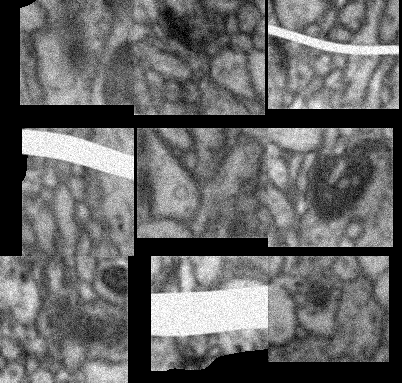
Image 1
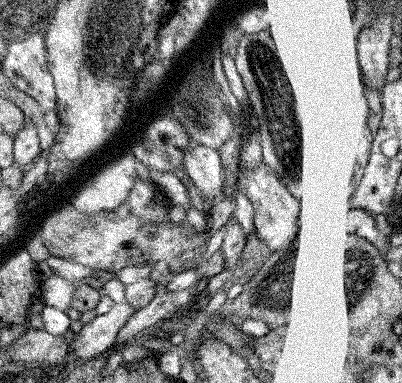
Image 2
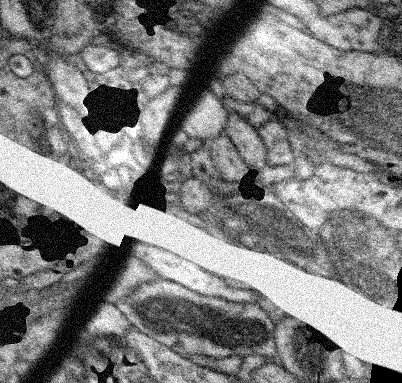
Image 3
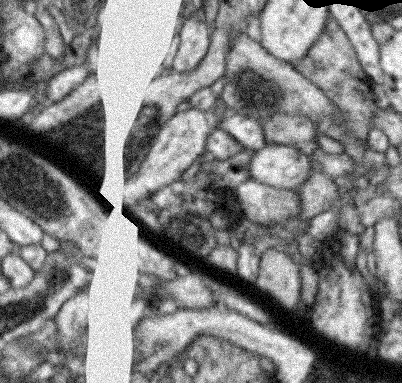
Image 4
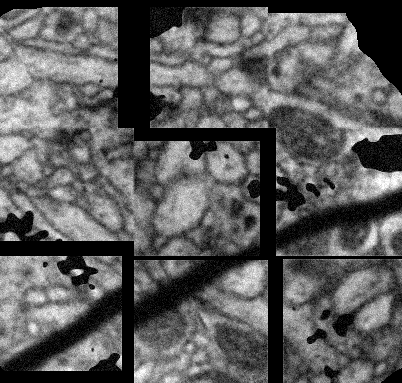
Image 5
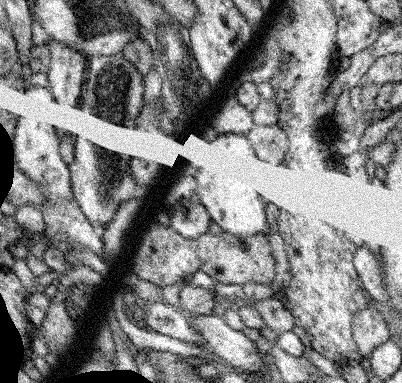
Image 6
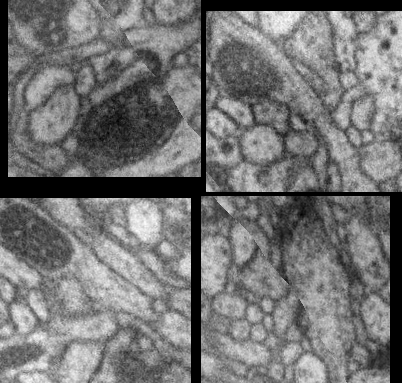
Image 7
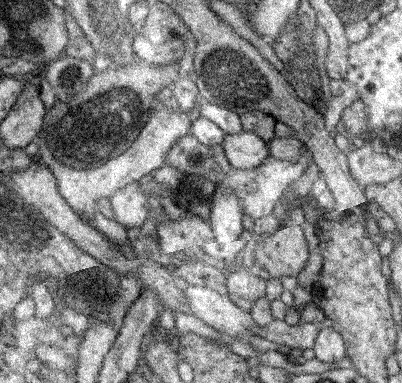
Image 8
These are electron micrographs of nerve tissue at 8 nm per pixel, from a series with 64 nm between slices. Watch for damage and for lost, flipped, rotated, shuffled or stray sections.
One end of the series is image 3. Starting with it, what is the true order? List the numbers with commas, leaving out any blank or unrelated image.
3, 2, 6, 1, 5, 8, 7, 4

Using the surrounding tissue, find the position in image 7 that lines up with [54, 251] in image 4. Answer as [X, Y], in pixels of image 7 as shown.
[61, 297]

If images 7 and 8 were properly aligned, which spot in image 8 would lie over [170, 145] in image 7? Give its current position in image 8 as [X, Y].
[133, 153]

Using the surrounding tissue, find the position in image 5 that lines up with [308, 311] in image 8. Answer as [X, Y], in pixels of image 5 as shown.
[48, 153]

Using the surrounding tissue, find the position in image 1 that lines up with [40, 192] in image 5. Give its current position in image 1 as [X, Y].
[346, 78]

